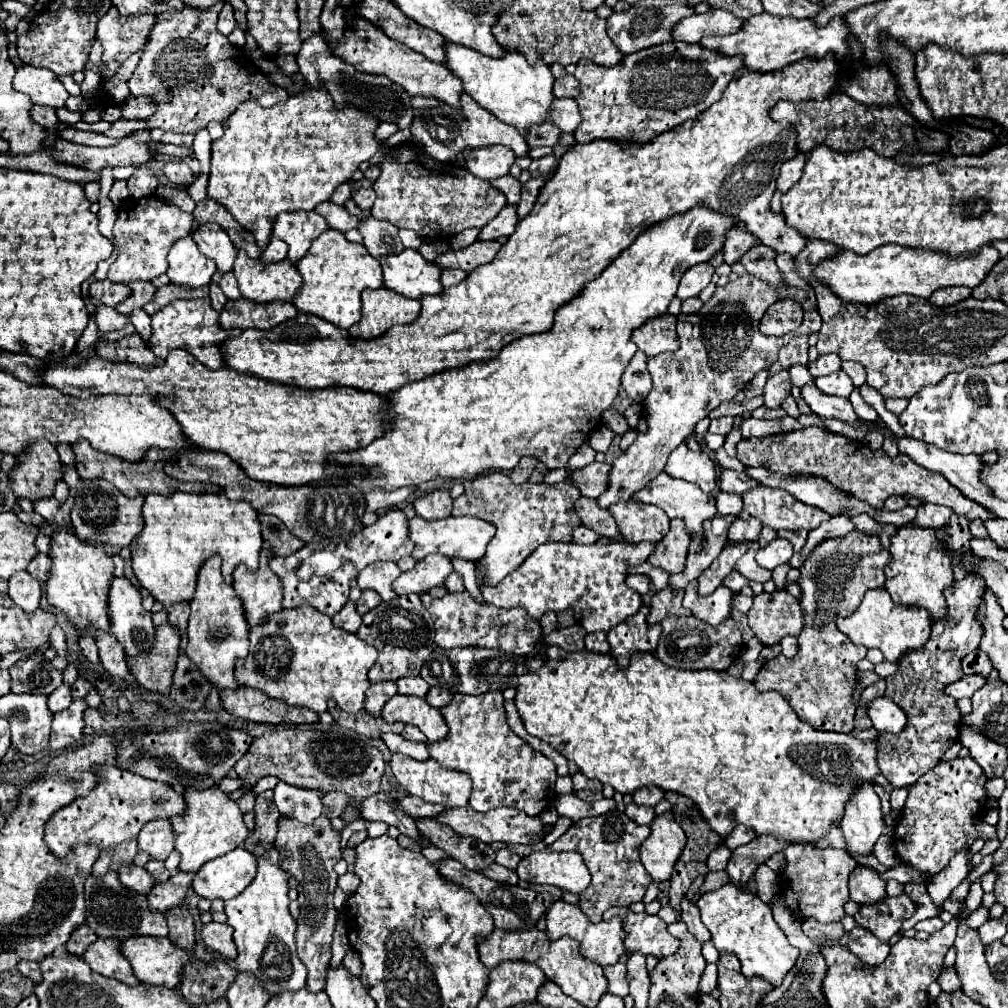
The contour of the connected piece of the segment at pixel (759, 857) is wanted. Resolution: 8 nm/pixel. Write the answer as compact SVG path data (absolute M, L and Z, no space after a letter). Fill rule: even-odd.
M757 836L753 842L749 842L741 848L735 848L733 856L727 864L731 884L743 888L759 864L763 864L773 854L783 852L789 844L793 844L793 842L777 840L775 836Z

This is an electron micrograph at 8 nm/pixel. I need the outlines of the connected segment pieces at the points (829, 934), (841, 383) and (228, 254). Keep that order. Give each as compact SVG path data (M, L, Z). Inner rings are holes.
M805 918L805 920L801 920L801 928L815 942L819 942L819 940L829 940L829 942L831 940L841 940L841 936L843 936L841 922L821 924L821 922L813 920L813 918Z
M843 370L833 372L833 374L825 376L825 378L815 378L815 384L817 384L817 388L821 392L825 392L829 396L841 396L841 398L849 398L849 394L855 388L851 378Z
M199 224L191 232L193 240L197 242L201 254L217 262L217 268L223 272L229 272L233 268L235 260L235 248L233 242L229 240L227 232L219 224Z

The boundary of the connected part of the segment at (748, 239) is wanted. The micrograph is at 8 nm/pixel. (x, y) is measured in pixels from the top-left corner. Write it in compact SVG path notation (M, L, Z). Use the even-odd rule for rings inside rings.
M731 228L727 234L725 234L725 244L723 244L723 254L725 254L725 262L727 264L735 264L739 262L739 258L751 248L755 246L759 240L757 236L753 236L751 232L747 232L745 228Z

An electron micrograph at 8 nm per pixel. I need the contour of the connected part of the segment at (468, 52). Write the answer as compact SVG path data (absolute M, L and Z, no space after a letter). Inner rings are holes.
M445 42L445 66L449 66L451 72L461 78L463 90L473 96L477 104L493 112L505 124L511 124L517 130L525 132L527 128L549 120L549 108L555 100L551 92L555 78L549 66L541 60L529 64L525 56L521 56L521 52L513 52L511 48L503 50L505 54L501 58L489 58L463 44Z

